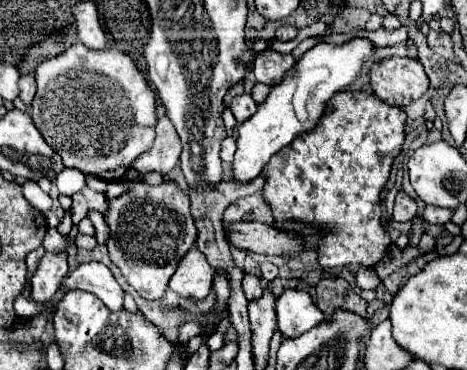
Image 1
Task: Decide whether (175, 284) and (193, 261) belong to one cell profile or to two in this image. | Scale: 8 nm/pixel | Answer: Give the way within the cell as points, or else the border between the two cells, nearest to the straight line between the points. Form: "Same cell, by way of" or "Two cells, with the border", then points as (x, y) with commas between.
Same cell, by way of (188, 275)

